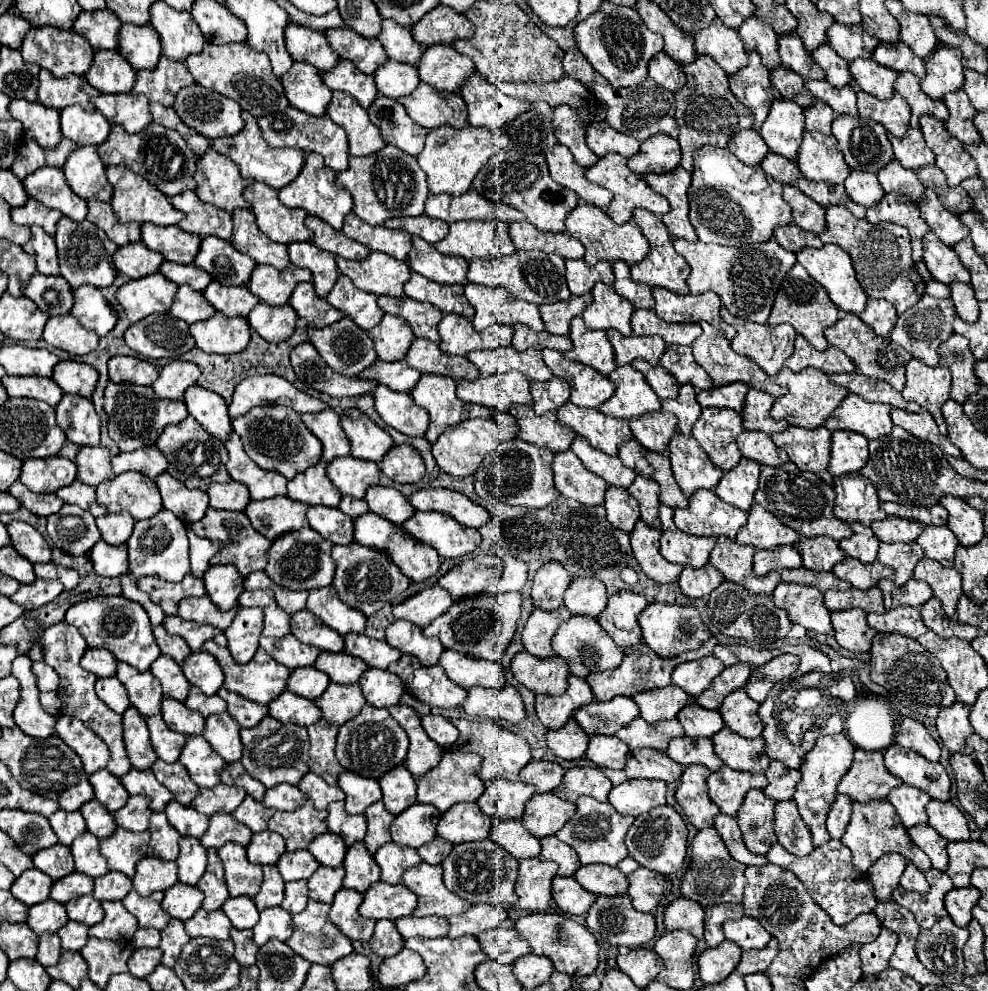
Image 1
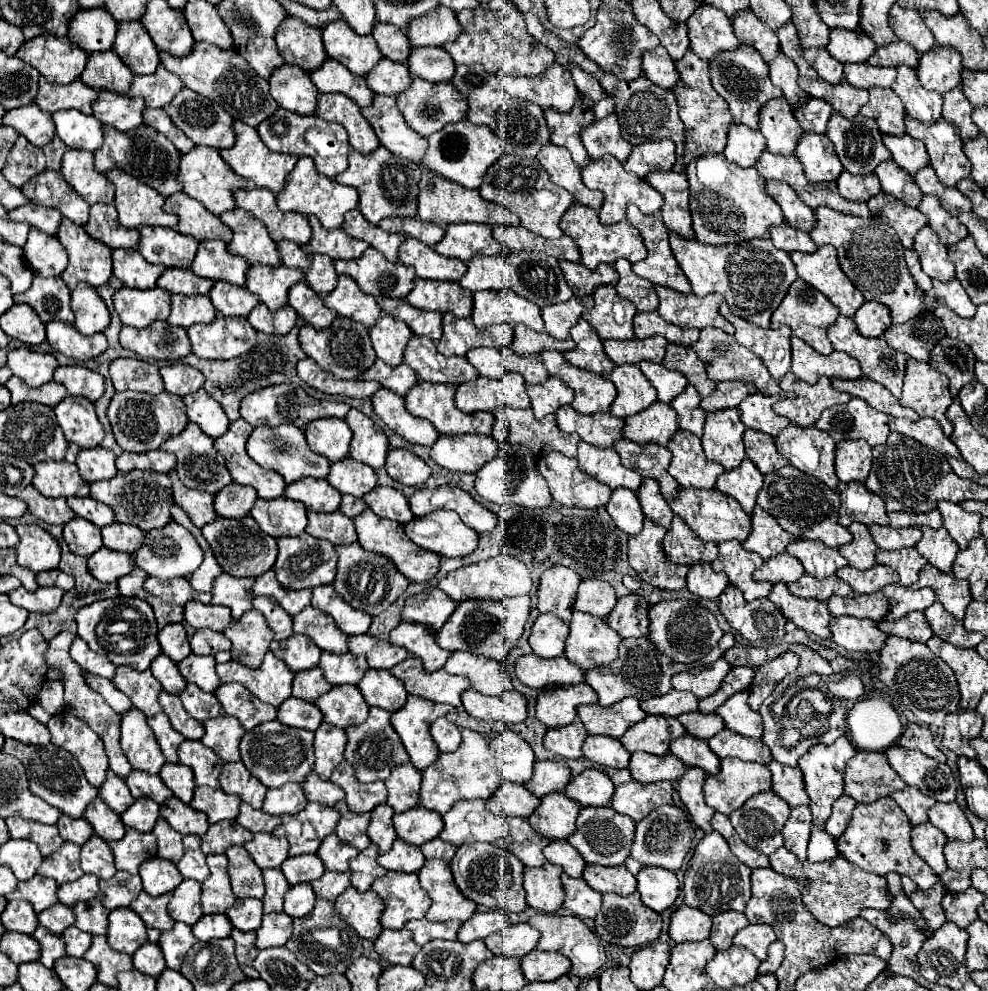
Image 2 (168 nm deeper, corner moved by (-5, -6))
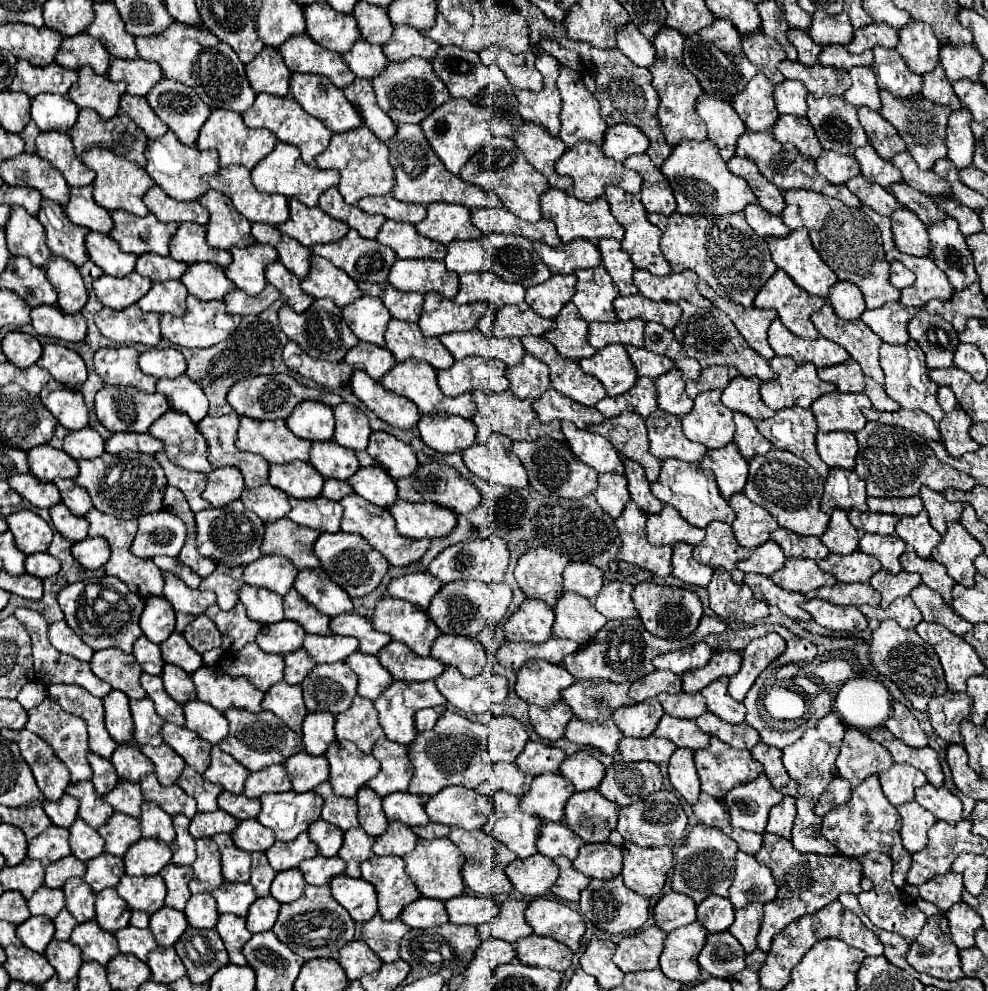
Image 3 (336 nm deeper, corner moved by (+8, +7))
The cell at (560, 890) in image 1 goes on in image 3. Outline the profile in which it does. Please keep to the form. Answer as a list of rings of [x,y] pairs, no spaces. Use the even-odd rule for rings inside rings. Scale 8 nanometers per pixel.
[[[557,858],[555,860],[557,868],[559,868],[559,878],[555,882],[555,886],[551,888],[551,892],[559,898],[559,900],[567,900],[567,902],[577,902],[579,894],[583,888],[587,888],[589,878],[581,872],[577,872],[571,864],[571,860],[567,858]]]

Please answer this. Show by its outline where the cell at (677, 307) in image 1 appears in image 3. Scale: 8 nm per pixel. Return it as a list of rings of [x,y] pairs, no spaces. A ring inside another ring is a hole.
[[[635,270],[633,274],[633,284],[649,300],[679,302],[681,298],[685,298],[695,306],[711,306],[711,302],[697,292],[697,280],[697,274],[693,274],[691,270],[677,274],[671,272],[661,278],[649,274],[647,270]]]

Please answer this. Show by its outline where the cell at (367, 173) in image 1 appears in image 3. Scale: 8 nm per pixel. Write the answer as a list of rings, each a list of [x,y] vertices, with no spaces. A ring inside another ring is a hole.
[[[359,126],[349,132],[333,134],[327,150],[315,158],[319,168],[335,168],[341,174],[339,192],[347,204],[357,204],[365,196],[383,196],[393,190],[393,168],[389,164],[389,148],[367,126]]]

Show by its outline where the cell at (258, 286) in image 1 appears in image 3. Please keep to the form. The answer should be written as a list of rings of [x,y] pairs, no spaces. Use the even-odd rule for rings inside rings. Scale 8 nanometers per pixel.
[[[267,244],[231,248],[233,262],[225,268],[227,278],[247,294],[259,294],[265,288],[265,266],[277,260],[277,250]]]

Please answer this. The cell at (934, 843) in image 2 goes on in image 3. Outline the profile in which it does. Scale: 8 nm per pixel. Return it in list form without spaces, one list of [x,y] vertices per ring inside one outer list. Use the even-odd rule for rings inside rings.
[[[907,802],[897,806],[897,812],[901,816],[901,842],[909,852],[921,850],[927,844],[927,832],[937,822],[933,814],[929,814],[925,808],[917,806],[917,802]]]

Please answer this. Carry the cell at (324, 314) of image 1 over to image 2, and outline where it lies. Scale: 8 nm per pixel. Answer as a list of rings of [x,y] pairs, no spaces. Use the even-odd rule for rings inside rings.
[[[298,283],[290,289],[288,293],[288,303],[296,309],[296,313],[308,323],[312,325],[316,331],[322,331],[326,327],[330,327],[330,323],[336,319],[338,313],[334,313],[332,309],[328,309],[324,305],[324,301],[314,293],[312,287],[308,287],[308,283]]]

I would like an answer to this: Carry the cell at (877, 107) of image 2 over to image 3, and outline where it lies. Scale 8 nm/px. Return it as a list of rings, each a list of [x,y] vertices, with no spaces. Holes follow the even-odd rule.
[[[853,68],[849,70],[849,76],[853,80],[851,88],[845,92],[845,100],[853,104],[855,108],[867,106],[871,110],[881,110],[881,100],[879,100],[879,88],[877,88],[877,78],[871,68]]]

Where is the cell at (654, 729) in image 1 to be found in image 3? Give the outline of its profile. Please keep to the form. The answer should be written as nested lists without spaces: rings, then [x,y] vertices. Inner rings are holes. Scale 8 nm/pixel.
[[[649,698],[633,706],[617,708],[613,714],[613,720],[623,730],[625,736],[647,738],[657,728],[661,716],[663,716],[661,704],[655,698]]]

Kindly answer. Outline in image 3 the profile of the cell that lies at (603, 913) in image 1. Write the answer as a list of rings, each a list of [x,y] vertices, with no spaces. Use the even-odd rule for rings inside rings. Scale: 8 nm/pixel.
[[[619,874],[613,880],[591,880],[589,886],[581,892],[579,912],[585,914],[585,918],[601,930],[607,930],[611,934],[629,934],[645,924],[649,916],[649,902],[643,896],[629,890],[623,884],[623,876]]]

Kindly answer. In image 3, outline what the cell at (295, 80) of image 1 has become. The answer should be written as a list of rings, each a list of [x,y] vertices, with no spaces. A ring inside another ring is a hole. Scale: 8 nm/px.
[[[265,46],[247,66],[247,80],[255,92],[269,92],[273,96],[289,94],[289,68],[275,48]]]

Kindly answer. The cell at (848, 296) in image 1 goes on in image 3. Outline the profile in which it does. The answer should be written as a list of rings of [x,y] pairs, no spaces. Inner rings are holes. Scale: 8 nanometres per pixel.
[[[799,228],[799,230],[793,230],[789,232],[789,236],[785,238],[771,238],[767,236],[767,246],[771,250],[771,258],[773,262],[777,264],[777,268],[785,270],[789,274],[789,278],[803,290],[807,290],[809,294],[815,294],[815,296],[823,296],[827,298],[829,294],[829,288],[839,282],[837,276],[833,274],[833,270],[821,260],[821,256],[815,252],[815,248],[811,246],[811,240],[809,240],[809,234],[805,228]]]

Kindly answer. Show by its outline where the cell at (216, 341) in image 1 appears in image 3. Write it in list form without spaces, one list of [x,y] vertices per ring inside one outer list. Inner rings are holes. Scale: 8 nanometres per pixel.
[[[187,296],[187,312],[181,318],[175,318],[171,314],[163,314],[161,316],[161,334],[165,338],[169,338],[175,346],[183,346],[183,348],[209,348],[215,346],[219,342],[223,342],[225,338],[229,338],[235,328],[239,326],[241,316],[233,316],[225,310],[225,302],[223,300],[197,300],[195,296]]]

